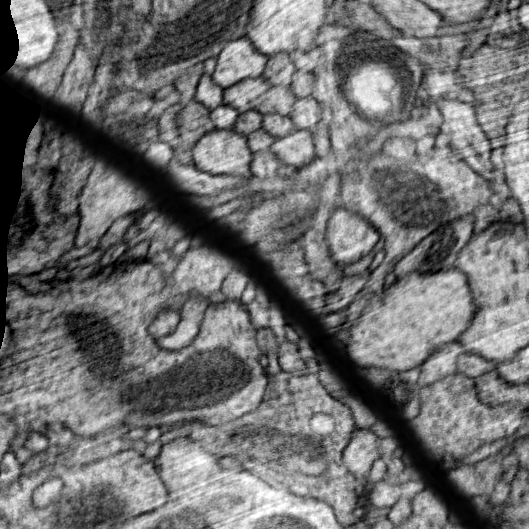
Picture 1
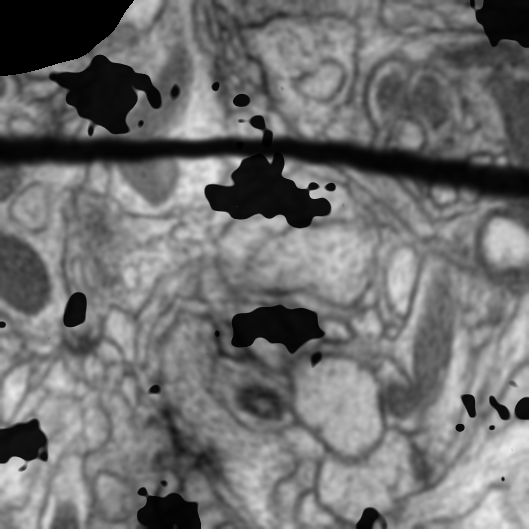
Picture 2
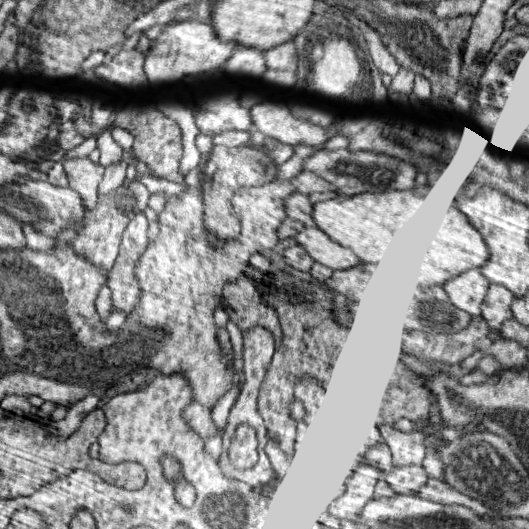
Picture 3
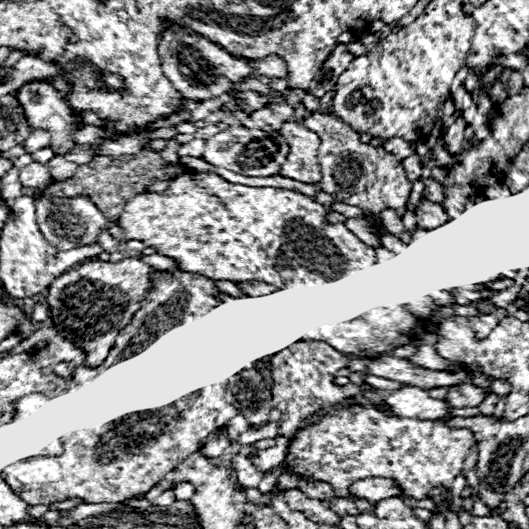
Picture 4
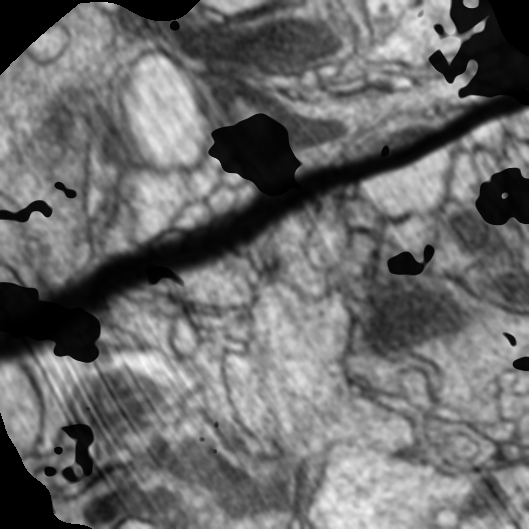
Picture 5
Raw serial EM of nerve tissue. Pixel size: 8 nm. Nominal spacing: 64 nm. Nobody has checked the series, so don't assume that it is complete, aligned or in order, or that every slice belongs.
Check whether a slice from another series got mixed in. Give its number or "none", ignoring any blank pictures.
4

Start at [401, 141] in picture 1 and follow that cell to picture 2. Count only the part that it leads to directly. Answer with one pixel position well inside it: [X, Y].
[461, 282]

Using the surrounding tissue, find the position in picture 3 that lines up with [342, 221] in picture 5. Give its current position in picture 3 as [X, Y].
[286, 205]

